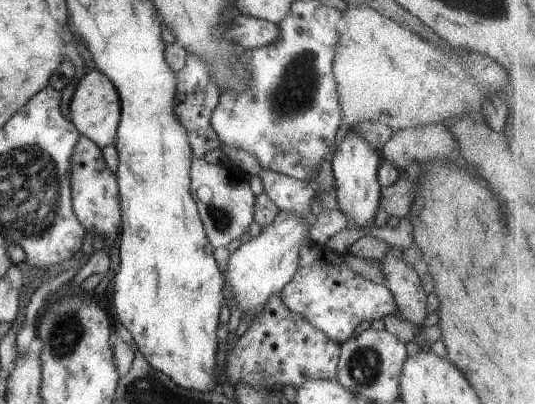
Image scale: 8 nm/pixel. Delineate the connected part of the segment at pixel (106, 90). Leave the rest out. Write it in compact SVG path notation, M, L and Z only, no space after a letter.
M94 69L85 74L77 83L67 113L79 136L90 139L103 149L114 143L119 125L121 106L116 87L100 71Z

